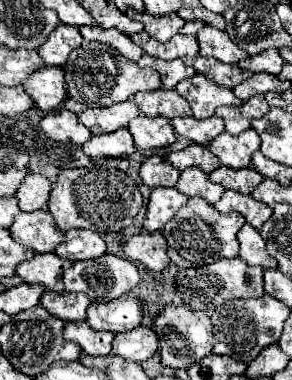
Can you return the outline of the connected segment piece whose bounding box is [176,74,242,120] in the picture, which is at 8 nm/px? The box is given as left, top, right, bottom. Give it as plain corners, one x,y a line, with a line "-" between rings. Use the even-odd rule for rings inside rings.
194,74
188,80
182,80
176,86
176,92
190,102
194,118
200,118
200,120
214,116
218,106
242,104
242,100
236,98
230,88
222,88
216,82
208,80
206,76
200,76
200,74

